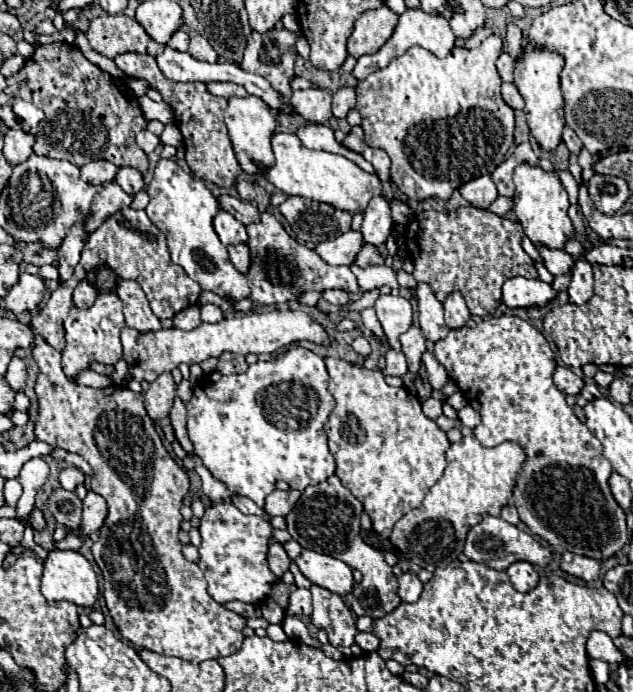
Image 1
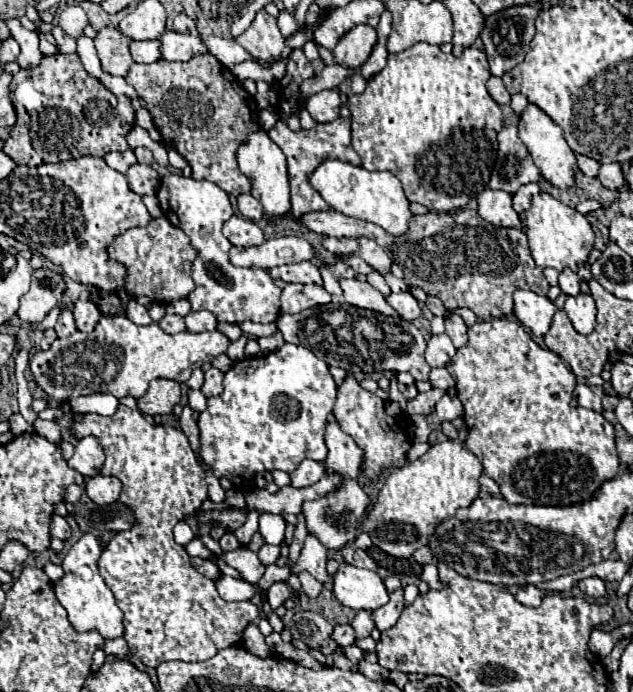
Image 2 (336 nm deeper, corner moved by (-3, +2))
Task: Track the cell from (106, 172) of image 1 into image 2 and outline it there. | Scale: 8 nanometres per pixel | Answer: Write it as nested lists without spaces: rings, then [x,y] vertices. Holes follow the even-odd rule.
[[[129,149],[129,151],[123,151],[123,153],[109,153],[109,155],[105,155],[103,159],[105,159],[105,163],[107,163],[111,169],[115,169],[115,171],[119,171],[119,173],[127,173],[127,169],[129,169],[133,163],[137,163],[137,159],[135,159],[135,155],[133,155],[131,149]]]

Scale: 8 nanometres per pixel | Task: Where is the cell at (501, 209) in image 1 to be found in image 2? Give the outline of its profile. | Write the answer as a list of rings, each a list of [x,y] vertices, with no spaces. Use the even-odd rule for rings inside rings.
[[[527,183],[525,187],[519,187],[515,193],[513,193],[513,209],[517,213],[523,213],[529,209],[529,203],[531,203],[531,197],[537,195],[541,191],[541,187],[537,183]]]

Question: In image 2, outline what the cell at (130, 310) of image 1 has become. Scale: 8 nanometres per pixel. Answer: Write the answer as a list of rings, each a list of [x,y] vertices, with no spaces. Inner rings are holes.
[[[131,299],[131,301],[127,303],[125,315],[127,315],[135,325],[149,325],[149,323],[151,323],[151,317],[149,317],[147,309],[145,309],[141,303],[137,303],[135,299]]]

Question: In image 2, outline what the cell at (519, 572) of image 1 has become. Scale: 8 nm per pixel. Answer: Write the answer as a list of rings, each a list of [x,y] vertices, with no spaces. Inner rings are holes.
[[[523,585],[519,587],[519,591],[515,593],[515,599],[527,607],[539,607],[541,599],[545,597],[545,591],[537,589],[535,585]]]

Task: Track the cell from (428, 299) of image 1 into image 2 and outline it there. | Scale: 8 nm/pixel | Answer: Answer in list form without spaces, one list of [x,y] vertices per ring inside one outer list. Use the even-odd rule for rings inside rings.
[[[431,335],[431,339],[427,341],[427,349],[425,349],[425,359],[431,367],[445,367],[449,363],[449,359],[455,355],[455,345],[449,339],[449,335]]]

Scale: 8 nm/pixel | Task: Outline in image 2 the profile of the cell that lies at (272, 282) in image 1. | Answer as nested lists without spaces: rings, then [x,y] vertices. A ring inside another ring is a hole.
[[[341,279],[339,281],[341,289],[345,291],[345,301],[353,307],[361,307],[361,309],[371,309],[383,315],[391,315],[395,317],[395,309],[385,301],[385,297],[373,289],[367,281],[359,281],[359,279]]]

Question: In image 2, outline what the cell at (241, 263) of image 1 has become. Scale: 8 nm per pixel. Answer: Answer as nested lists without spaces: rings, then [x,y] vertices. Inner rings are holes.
[[[311,261],[273,267],[273,269],[269,269],[269,275],[273,279],[283,279],[287,283],[319,283],[319,285],[323,283],[317,265]]]

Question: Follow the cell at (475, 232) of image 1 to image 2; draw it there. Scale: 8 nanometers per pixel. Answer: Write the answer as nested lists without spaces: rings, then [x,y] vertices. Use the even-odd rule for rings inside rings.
[[[333,209],[311,211],[301,217],[287,213],[285,219],[297,221],[299,225],[319,235],[355,239],[363,235],[377,241],[393,257],[393,263],[403,267],[405,283],[409,287],[419,287],[427,295],[439,297],[449,311],[457,307],[467,307],[485,321],[513,313],[515,289],[531,289],[539,295],[547,295],[549,289],[549,283],[543,277],[543,269],[533,263],[525,233],[521,229],[495,227],[481,219],[479,213],[473,209],[463,209],[459,215],[437,211],[413,215],[409,231],[399,237],[389,235],[385,229],[373,223],[341,215]]]

